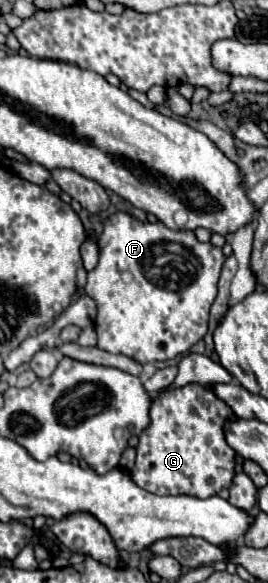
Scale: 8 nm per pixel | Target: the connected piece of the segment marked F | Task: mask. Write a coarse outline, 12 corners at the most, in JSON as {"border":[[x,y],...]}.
{"border":[[103,222],[97,346],[171,360],[209,324],[225,256],[191,230]]}

